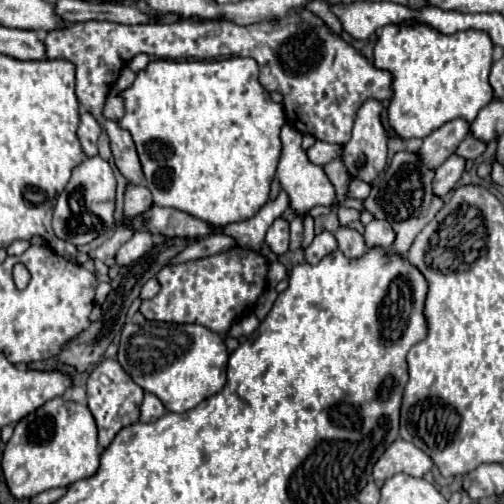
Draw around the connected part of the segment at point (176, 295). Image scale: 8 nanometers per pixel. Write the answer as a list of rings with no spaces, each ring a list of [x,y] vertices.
[[[238,246],[230,248],[228,252],[200,258],[188,264],[164,266],[156,274],[162,286],[160,292],[150,300],[142,300],[140,312],[146,316],[146,320],[202,324],[224,336],[238,318],[254,310],[254,304],[266,286],[266,272],[268,260],[260,252]]]

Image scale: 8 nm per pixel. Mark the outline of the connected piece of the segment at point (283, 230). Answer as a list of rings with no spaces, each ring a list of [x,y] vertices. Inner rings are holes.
[[[276,218],[266,232],[266,244],[274,254],[280,256],[288,252],[288,240],[288,222],[284,218]]]

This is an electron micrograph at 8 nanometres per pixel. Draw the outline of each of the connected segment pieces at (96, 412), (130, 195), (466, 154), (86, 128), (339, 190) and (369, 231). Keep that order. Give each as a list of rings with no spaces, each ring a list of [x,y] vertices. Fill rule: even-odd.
[[[104,358],[88,374],[86,394],[88,394],[88,408],[98,426],[98,444],[102,448],[106,448],[122,428],[138,422],[140,418],[140,404],[144,398],[144,390],[122,370],[118,360],[114,358]]]
[[[128,184],[126,190],[124,190],[124,220],[128,218],[136,218],[138,214],[150,210],[152,206],[152,194],[146,186],[134,186],[134,184]]]
[[[468,134],[468,136],[462,140],[462,144],[458,146],[456,154],[462,156],[462,158],[466,158],[466,160],[470,160],[470,158],[474,160],[474,158],[478,158],[484,150],[486,150],[486,142],[482,142],[482,140],[474,138],[472,134]]]
[[[84,112],[80,118],[80,126],[78,126],[78,138],[80,138],[82,150],[86,152],[86,156],[98,156],[96,140],[100,132],[102,132],[102,126],[98,124],[98,120],[90,112]]]
[[[334,158],[332,162],[328,162],[324,166],[324,172],[328,174],[328,178],[332,180],[334,188],[336,188],[336,200],[344,200],[346,198],[346,190],[348,190],[348,182],[350,182],[350,174],[344,168],[340,158]]]
[[[372,220],[366,226],[364,238],[366,238],[366,246],[368,248],[372,248],[372,246],[390,248],[394,244],[394,230],[386,220]]]

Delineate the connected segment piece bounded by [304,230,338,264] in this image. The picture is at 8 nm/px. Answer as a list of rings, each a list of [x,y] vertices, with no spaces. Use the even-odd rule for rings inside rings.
[[[324,230],[324,232],[316,234],[316,238],[312,240],[312,244],[304,250],[304,254],[306,254],[306,262],[308,262],[308,264],[318,264],[326,254],[334,252],[336,248],[338,248],[338,244],[336,244],[334,234]]]

